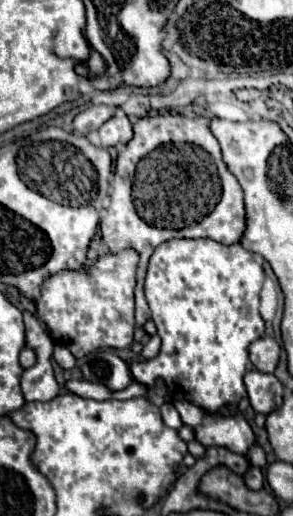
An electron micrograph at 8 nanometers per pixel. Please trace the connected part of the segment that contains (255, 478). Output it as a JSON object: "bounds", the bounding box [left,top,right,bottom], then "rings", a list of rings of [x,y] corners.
{"bounds":[243,467,265,490],"rings":[[[249,467],[243,478],[248,488],[252,488],[252,490],[260,490],[265,480],[263,471],[256,467]]]}

